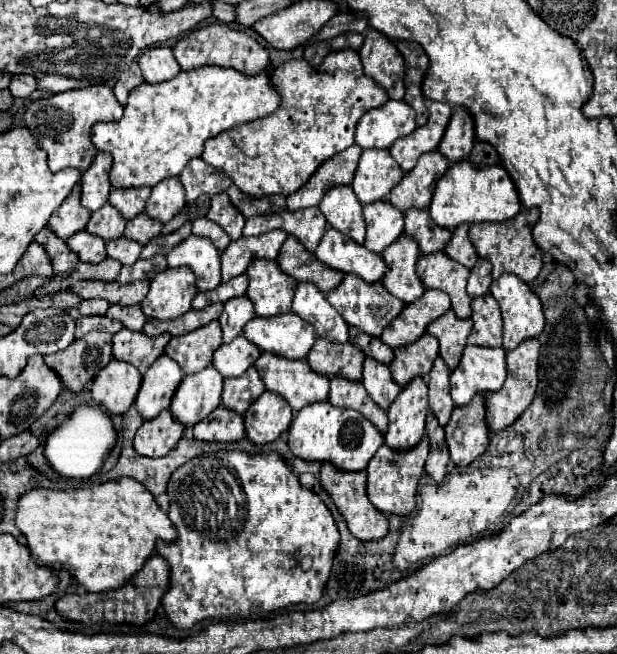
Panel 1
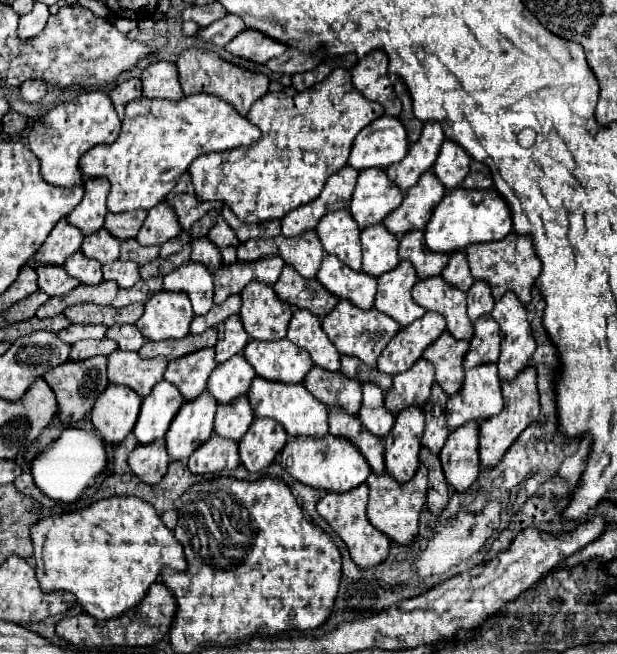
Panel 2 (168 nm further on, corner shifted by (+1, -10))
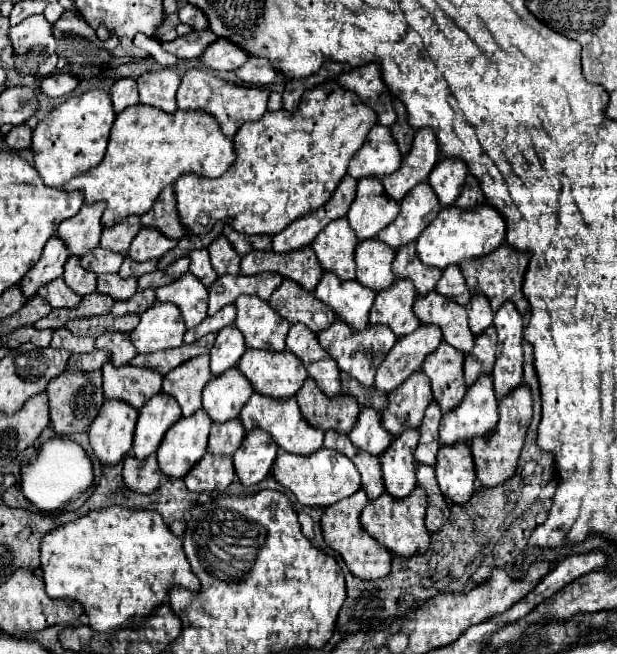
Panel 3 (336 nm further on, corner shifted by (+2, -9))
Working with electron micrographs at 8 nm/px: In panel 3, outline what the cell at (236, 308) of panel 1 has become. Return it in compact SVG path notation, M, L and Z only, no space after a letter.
M229 325L217 333L217 341L211 349L211 371L213 375L221 375L223 371L237 365L241 355L245 353L245 341L237 327Z

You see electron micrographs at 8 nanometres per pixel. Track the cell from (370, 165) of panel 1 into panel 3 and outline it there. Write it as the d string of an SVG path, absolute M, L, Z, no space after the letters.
M377 177L359 179L355 201L347 213L351 229L359 241L377 237L399 215L399 203L385 195L383 183Z

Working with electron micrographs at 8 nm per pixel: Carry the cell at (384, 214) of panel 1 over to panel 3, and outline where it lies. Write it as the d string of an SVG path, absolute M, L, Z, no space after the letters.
M365 239L357 245L355 261L357 261L357 281L369 289L381 291L395 281L391 271L391 263L395 257L395 249L385 245L379 239Z

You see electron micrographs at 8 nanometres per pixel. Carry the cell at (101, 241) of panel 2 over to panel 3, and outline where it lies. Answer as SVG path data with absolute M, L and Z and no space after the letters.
M95 247L93 251L87 251L81 257L81 267L85 267L87 271L93 271L97 275L117 273L121 263L123 263L123 255L117 255L109 249L101 249L101 247Z

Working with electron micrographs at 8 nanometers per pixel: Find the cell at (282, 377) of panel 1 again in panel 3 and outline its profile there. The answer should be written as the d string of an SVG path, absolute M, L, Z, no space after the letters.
M253 393L253 395L249 397L249 401L243 405L239 417L241 417L243 425L245 425L245 431L251 431L251 429L255 429L255 427L265 429L265 431L275 439L275 443L277 443L283 451L289 451L289 453L307 455L307 453L317 451L317 449L323 445L323 435L325 435L325 431L313 427L313 425L303 417L303 413L299 411L297 397L293 397L293 399L269 399L269 397L265 397L265 395Z

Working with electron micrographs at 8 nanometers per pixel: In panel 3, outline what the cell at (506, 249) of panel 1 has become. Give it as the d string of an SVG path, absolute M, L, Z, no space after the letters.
M503 243L491 255L485 255L481 259L467 259L459 267L461 267L461 271L463 271L465 279L467 279L467 285L469 285L471 293L483 293L489 299L493 311L497 311L501 307L501 303L513 301L517 311L525 313L529 309L529 301L525 299L521 287L523 287L523 275L527 271L529 261L531 261L529 251L519 251L519 249L511 247L509 243Z

